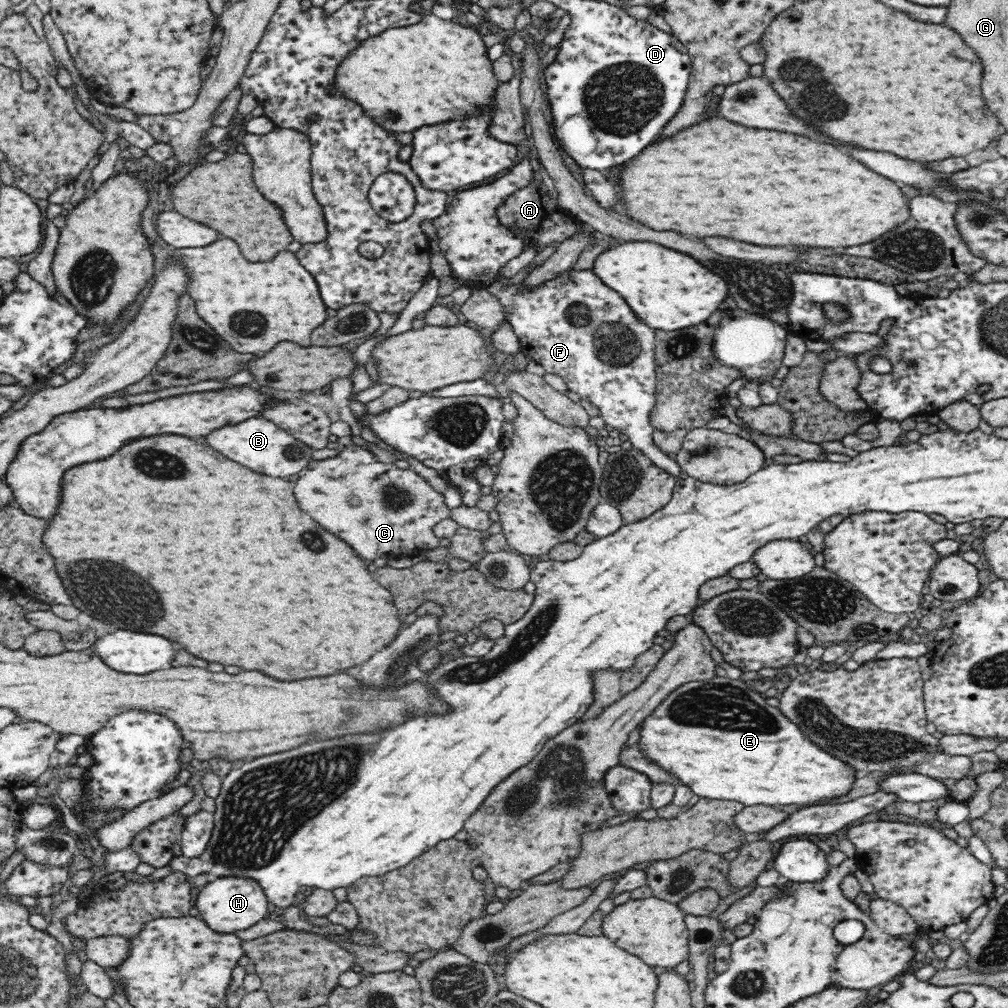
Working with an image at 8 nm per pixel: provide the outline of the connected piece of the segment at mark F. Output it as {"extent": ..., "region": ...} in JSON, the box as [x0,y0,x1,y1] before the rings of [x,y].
{"extent":[486,270,682,479],"region":[[[592,270],[569,271],[559,278],[548,282],[534,291],[522,291],[522,284],[511,288],[502,288],[500,279],[488,284],[486,290],[500,302],[509,325],[517,335],[521,352],[534,362],[541,364],[545,372],[562,376],[570,391],[583,400],[600,409],[606,424],[616,428],[623,439],[629,439],[633,448],[638,449],[654,466],[680,479],[682,467],[656,443],[652,434],[655,431],[650,424],[649,415],[654,408],[656,377],[654,330],[644,326],[626,301],[614,290],[608,289]]]}

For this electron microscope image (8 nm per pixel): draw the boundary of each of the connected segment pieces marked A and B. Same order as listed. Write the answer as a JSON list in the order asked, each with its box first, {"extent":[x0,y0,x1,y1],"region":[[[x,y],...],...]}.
[{"extent":[495,179,595,253],"region":[[[532,179],[526,186],[520,187],[514,193],[508,195],[501,205],[495,209],[498,222],[508,230],[519,230],[523,242],[523,250],[535,250],[539,253],[555,244],[557,248],[564,240],[574,238],[576,234],[591,232],[595,229],[586,225],[575,217],[568,209],[564,209],[557,203],[557,199],[550,194],[540,180]]]},{"extent":[204,416,318,479],"region":[[[264,416],[248,418],[240,424],[218,428],[208,434],[204,440],[208,440],[208,444],[214,450],[222,452],[226,458],[230,458],[254,472],[274,478],[286,479],[288,476],[299,473],[318,456],[312,447],[292,436],[287,430],[282,430],[276,423]]]}]

